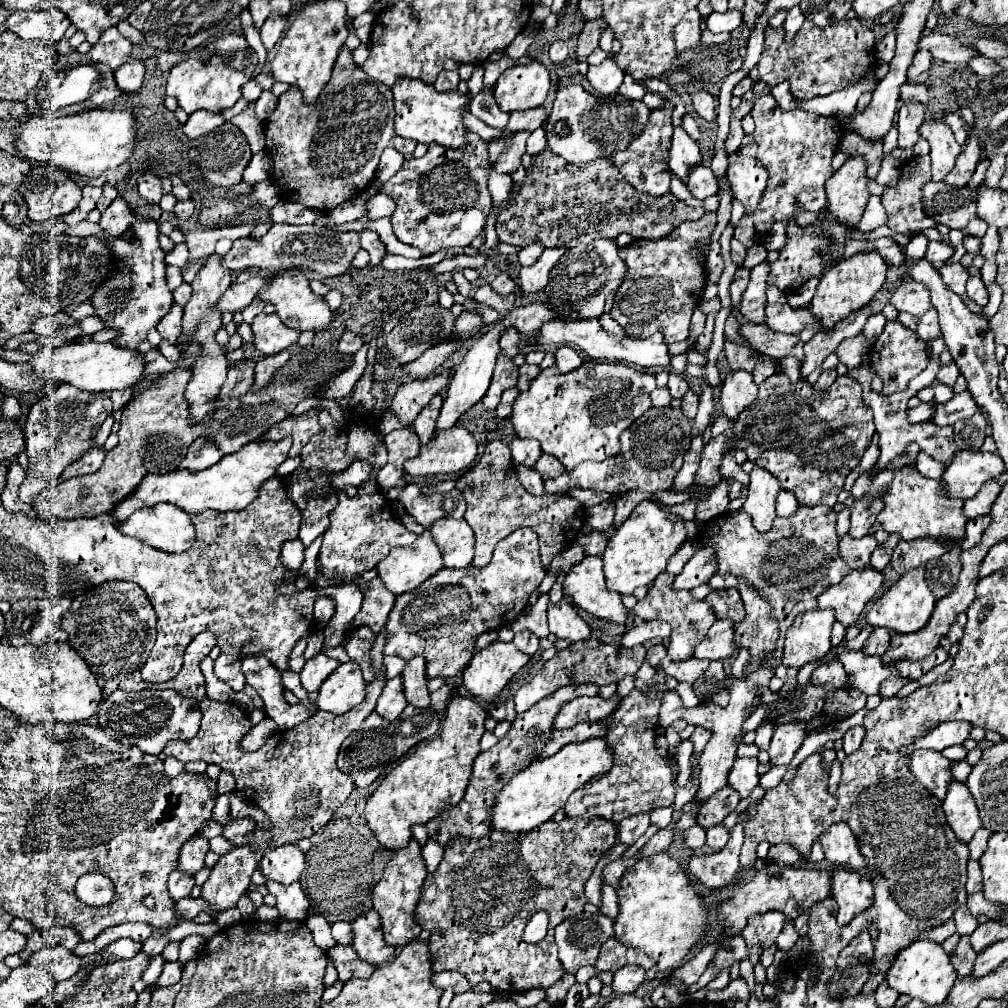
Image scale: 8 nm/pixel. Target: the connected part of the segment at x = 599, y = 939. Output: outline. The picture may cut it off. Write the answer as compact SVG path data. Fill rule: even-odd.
M608 916L568 918L556 928L556 946L560 952L560 962L566 972L576 972L580 966L594 964L600 944L612 938L612 920Z

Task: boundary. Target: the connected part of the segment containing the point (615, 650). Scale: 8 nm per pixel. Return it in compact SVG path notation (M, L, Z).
M592 640L568 646L566 650L558 652L554 658L550 658L550 662L546 662L546 668L542 672L538 672L526 686L522 686L516 692L516 696L514 696L516 712L528 710L532 704L536 704L544 696L552 694L554 690L558 690L560 686L566 686L566 684L606 686L606 684L618 682L616 694L624 698L634 690L634 674L638 672L638 668L644 662L644 652L646 652L646 648L642 644L634 646L634 648L624 648L624 646L610 646L610 644L604 644L604 642L592 644Z

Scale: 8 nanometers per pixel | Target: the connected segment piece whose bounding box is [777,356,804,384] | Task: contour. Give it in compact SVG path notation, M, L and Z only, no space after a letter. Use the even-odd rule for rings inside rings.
M786 356L777 363L777 366L780 366L781 372L788 374L790 376L790 380L794 382L794 384L798 384L798 382L804 382L802 380L802 376L800 376L800 368L801 362L798 362L798 359L794 356Z

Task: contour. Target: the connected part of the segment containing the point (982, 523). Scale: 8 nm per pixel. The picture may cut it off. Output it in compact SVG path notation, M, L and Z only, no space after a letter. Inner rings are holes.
M978 516L978 518L974 518L974 520L968 520L968 524L966 524L966 538L964 538L964 542L960 544L962 550L974 548L974 546L980 542L982 532L984 532L984 528L988 526L988 518L990 518L990 516Z

